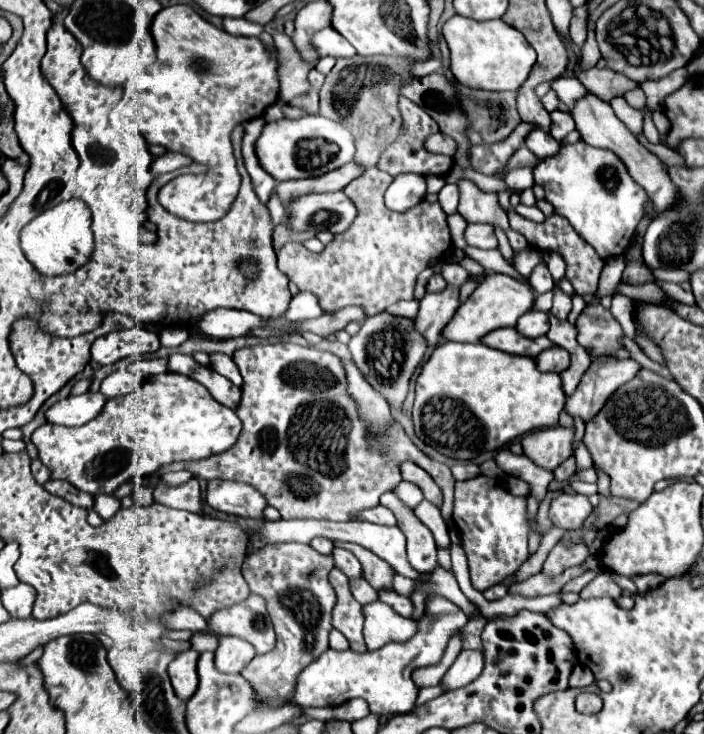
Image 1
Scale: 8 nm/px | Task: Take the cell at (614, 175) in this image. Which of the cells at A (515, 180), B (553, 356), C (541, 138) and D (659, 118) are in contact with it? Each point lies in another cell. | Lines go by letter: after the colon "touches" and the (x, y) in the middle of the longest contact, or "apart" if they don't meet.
A: touches (533, 174)
B: apart
C: touches (553, 155)
D: apart

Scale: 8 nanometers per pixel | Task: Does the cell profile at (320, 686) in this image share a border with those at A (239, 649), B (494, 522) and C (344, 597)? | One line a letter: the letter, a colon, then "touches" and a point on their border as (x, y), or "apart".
A: apart
B: apart
C: touches (357, 651)

